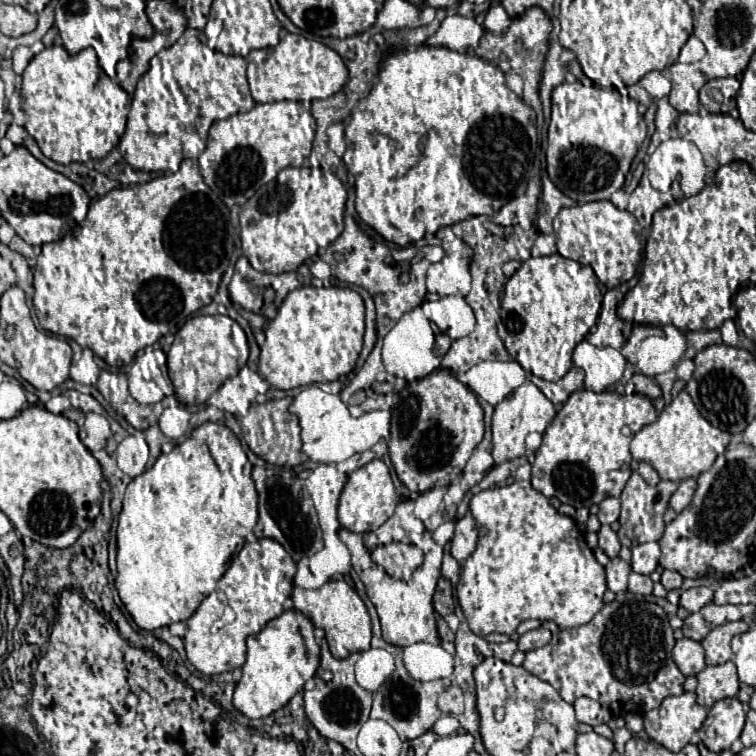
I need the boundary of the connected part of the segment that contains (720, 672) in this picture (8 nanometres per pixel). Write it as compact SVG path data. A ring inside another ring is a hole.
M732 662L720 664L720 666L706 666L698 676L698 704L704 708L710 708L714 702L724 698L734 698L738 694L738 674L736 666Z

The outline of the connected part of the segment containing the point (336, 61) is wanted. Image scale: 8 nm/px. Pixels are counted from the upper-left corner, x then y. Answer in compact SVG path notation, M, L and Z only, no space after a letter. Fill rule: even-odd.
M286 34L278 46L252 50L246 56L248 84L254 102L278 102L278 100L318 100L330 98L340 92L348 82L348 68L332 48L322 42L308 40L300 34Z

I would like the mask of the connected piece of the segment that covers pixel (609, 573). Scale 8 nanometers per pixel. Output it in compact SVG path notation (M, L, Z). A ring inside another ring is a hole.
M614 558L610 560L610 564L606 566L606 580L608 580L608 590L612 592L624 592L626 590L626 582L628 582L628 574L630 574L630 566L620 560Z

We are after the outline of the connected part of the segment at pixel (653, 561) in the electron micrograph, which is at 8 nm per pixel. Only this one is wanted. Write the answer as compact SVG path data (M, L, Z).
M646 542L632 550L632 570L638 574L652 574L658 566L660 546L658 542Z

